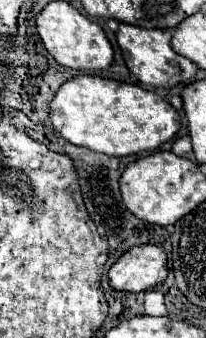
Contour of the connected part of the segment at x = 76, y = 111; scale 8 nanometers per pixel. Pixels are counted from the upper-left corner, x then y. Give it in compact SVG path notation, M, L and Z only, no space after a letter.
M92 74L74 76L60 86L50 104L50 122L70 144L108 156L158 150L180 130L180 114L154 90Z

